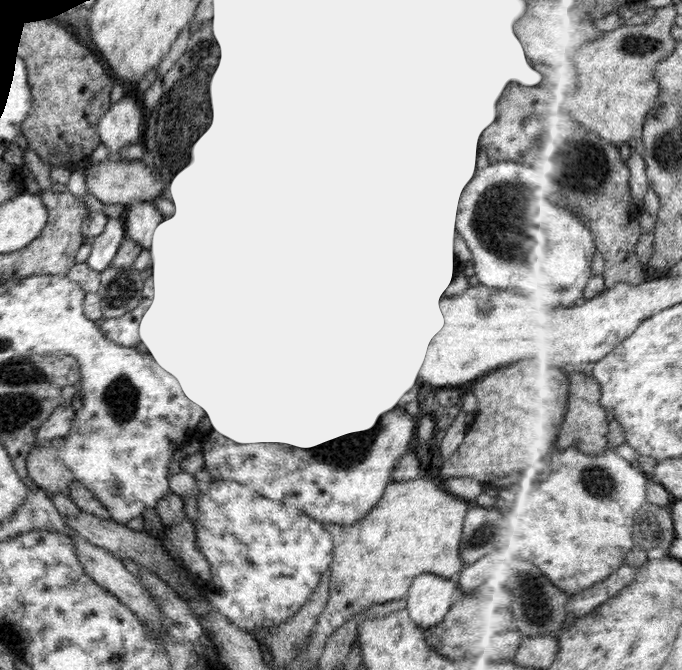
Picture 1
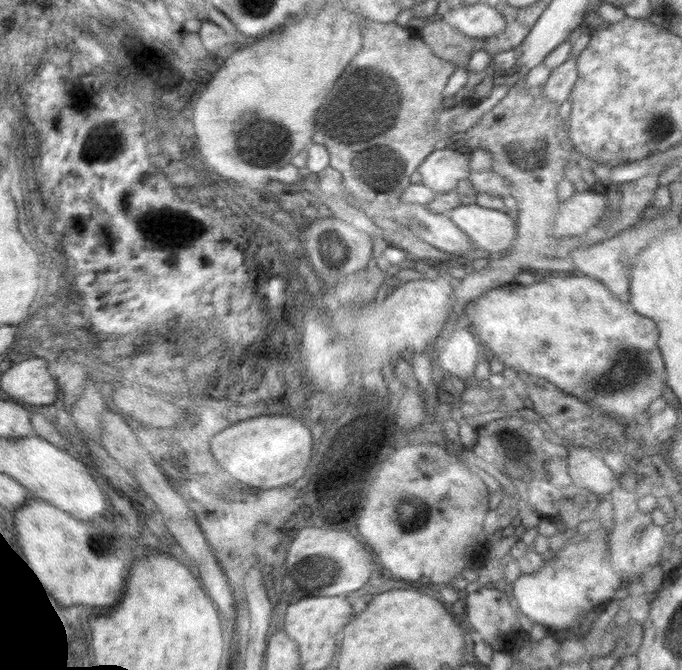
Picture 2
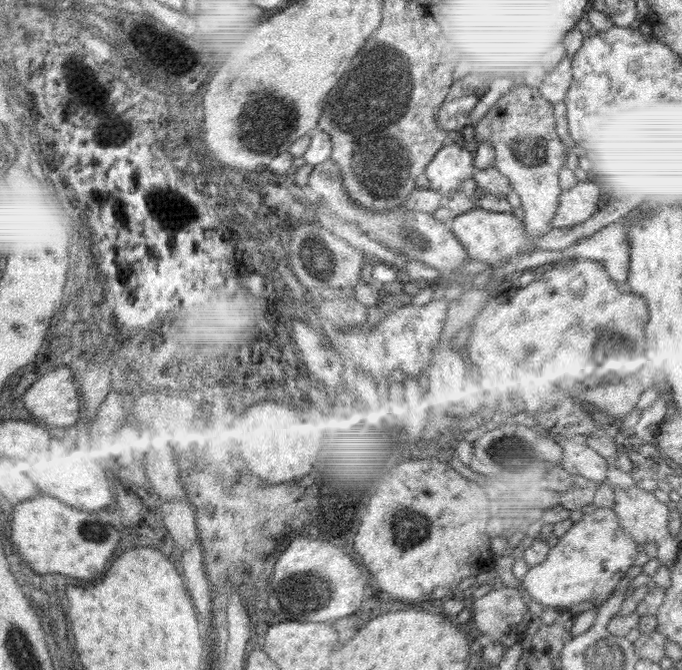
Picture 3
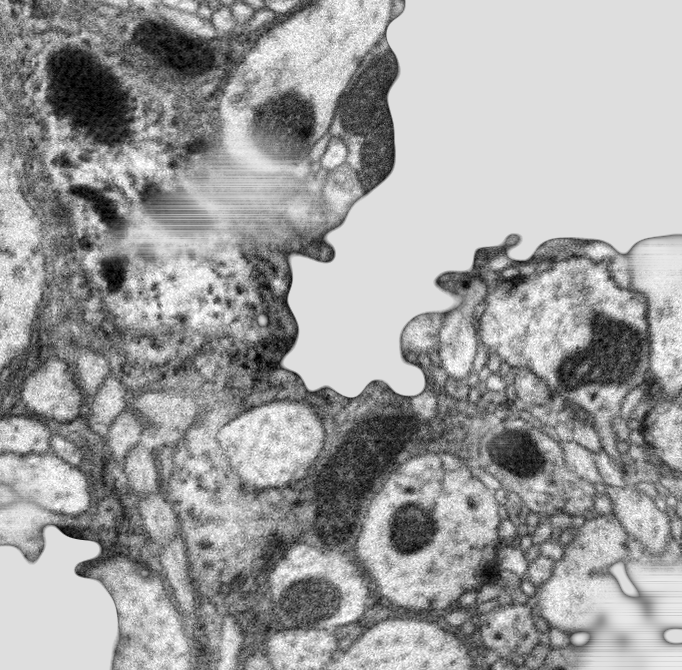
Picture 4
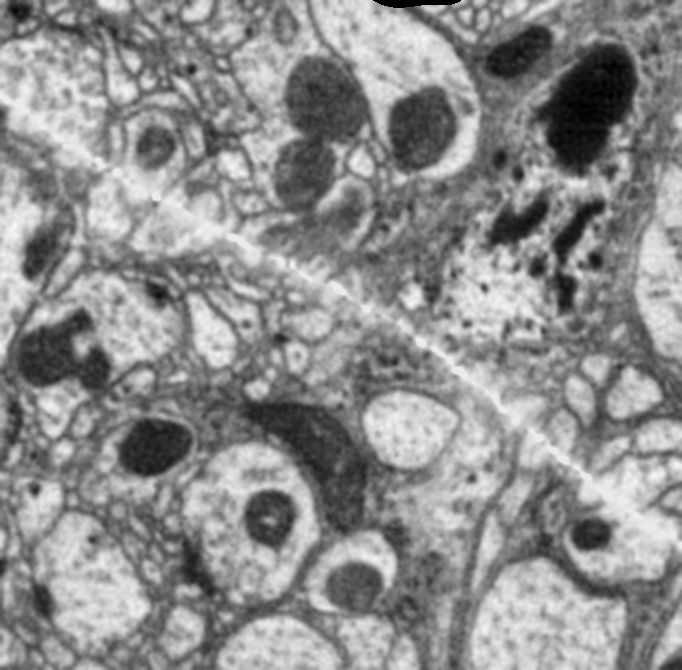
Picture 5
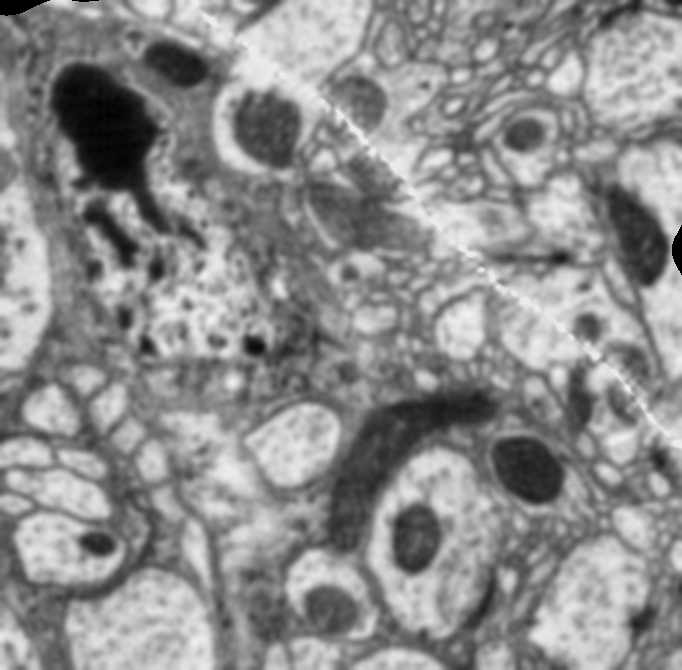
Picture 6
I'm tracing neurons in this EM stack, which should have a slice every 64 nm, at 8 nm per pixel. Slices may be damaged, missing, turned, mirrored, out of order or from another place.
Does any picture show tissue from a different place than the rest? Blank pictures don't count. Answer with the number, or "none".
1

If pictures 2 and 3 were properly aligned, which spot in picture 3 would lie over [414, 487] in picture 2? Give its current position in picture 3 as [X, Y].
[415, 504]

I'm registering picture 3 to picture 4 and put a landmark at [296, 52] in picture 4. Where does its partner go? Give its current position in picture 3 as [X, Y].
[279, 47]

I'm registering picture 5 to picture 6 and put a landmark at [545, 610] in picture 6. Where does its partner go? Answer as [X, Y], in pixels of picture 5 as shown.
[136, 586]

